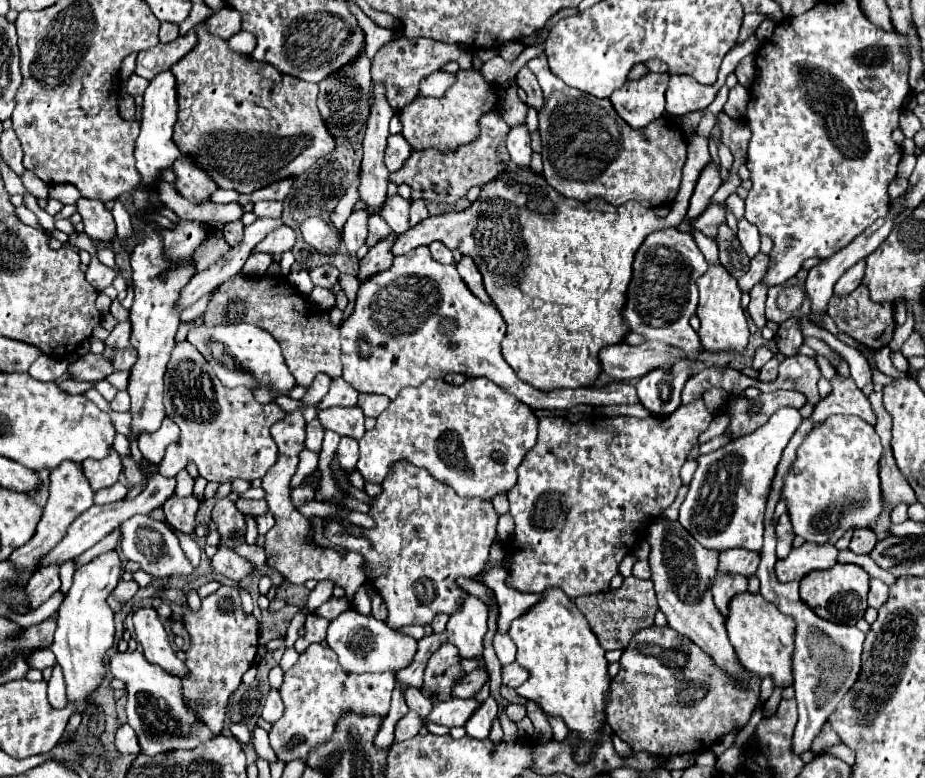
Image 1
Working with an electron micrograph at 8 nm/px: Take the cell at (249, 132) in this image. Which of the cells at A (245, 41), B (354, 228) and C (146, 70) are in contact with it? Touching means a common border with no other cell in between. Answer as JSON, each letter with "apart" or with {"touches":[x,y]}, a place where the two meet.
{"A":{"touches":[232,49]},"B":"apart","C":{"touches":[190,51]}}

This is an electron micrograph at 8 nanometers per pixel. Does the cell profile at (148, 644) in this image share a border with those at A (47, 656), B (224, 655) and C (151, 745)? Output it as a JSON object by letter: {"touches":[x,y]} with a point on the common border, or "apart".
{"A":"apart","B":{"touches":[185,670]},"C":{"touches":[159,666]}}

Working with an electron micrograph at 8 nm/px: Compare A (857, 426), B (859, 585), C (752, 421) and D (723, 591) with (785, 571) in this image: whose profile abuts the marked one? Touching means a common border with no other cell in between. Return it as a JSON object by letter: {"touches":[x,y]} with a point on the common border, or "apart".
{"A":{"touches":[820,543]},"B":{"touches":[818,569]},"C":"apart","D":"apart"}

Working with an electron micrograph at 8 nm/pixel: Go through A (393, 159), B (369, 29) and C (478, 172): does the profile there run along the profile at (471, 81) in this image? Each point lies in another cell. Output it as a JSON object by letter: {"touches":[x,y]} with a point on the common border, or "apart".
{"A":{"touches":[406,140]},"B":"apart","C":{"touches":[461,144]}}

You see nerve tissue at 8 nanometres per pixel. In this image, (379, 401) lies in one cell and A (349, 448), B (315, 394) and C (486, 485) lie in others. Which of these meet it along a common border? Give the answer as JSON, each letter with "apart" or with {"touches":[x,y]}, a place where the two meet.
{"A":"apart","B":"apart","C":{"touches":[383,410]}}

